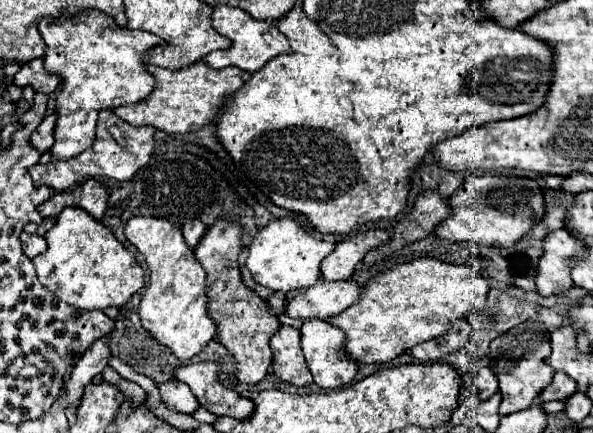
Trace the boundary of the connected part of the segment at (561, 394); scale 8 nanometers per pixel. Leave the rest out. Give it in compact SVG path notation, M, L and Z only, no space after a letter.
M555 372L551 384L549 384L547 388L543 388L543 392L539 394L539 400L541 400L541 402L565 400L565 398L569 398L573 392L577 392L575 380L571 380L565 372Z

